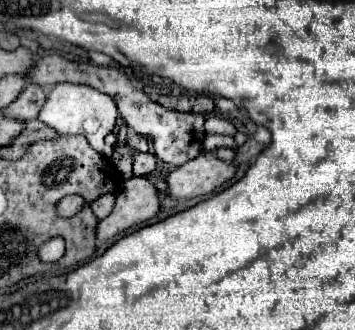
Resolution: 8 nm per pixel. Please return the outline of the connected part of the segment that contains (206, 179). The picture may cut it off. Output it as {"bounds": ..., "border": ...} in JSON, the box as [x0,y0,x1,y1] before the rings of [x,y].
{"bounds":[166,150,236,200],"border":[[[202,150],[196,158],[168,174],[166,194],[174,200],[196,198],[214,192],[236,174],[236,166],[222,162],[214,152]]]}

